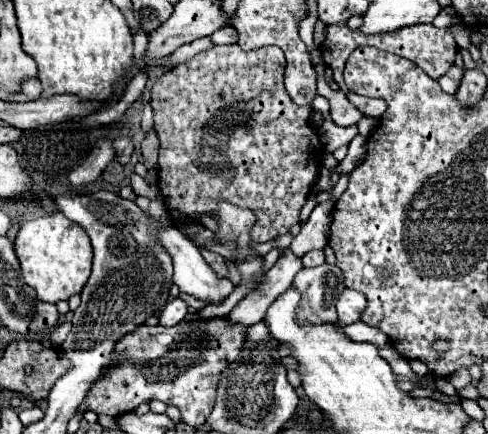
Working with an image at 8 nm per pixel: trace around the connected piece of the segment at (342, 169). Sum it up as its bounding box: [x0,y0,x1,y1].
[335,135,365,175]

